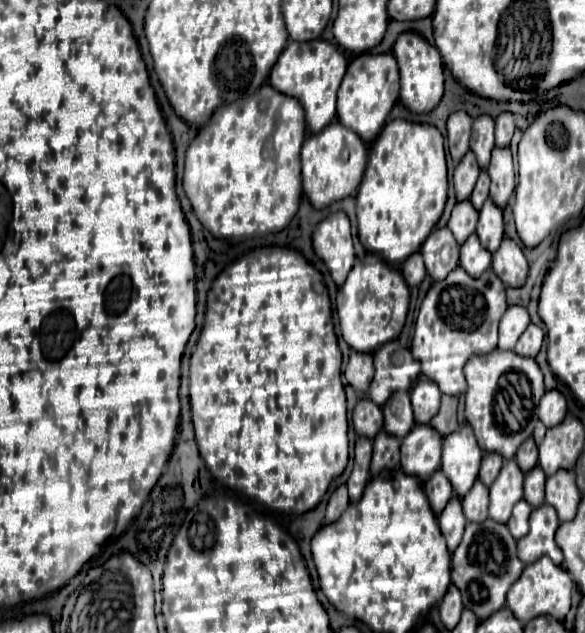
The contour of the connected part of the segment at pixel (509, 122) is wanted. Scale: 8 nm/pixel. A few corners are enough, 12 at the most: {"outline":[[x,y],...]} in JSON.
{"outline":[[514,114],[496,118],[496,144],[508,146],[514,134]]}

